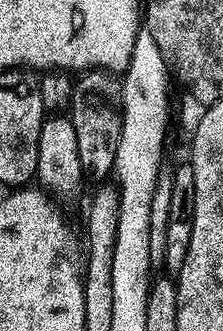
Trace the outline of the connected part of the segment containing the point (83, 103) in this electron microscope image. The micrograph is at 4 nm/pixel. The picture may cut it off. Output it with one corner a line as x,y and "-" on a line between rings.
84,73
72,84
70,118
78,136
78,161
82,161
85,180
100,185
116,170
118,141
122,137
122,87
104,73

